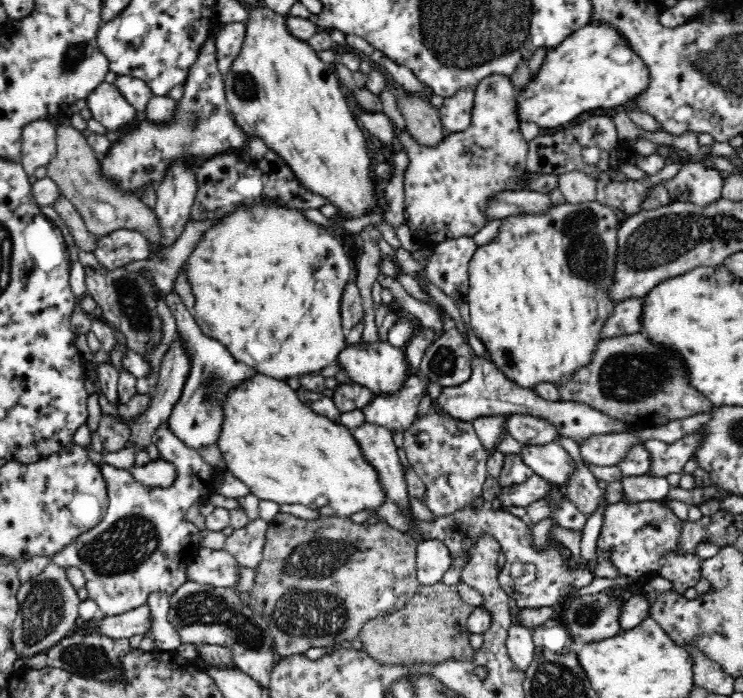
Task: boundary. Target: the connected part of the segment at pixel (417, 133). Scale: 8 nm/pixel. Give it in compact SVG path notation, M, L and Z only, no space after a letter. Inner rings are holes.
M418 94L400 95L397 105L405 118L405 128L418 143L435 147L446 138L439 109L433 107L425 97Z

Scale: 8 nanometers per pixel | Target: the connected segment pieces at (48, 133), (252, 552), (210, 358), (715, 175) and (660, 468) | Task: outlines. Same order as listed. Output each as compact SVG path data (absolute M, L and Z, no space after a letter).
M49 120L30 121L22 128L20 161L28 174L52 160L56 148L55 128Z
M259 517L250 521L244 528L234 529L233 533L227 536L224 549L230 551L241 566L255 569L262 560L268 524L269 521Z
M172 291L166 294L164 300L176 319L181 346L191 360L190 372L182 394L168 417L167 425L178 440L200 451L218 442L218 436L222 432L222 422L224 422L222 402L226 400L226 394L230 394L232 390L248 382L252 376L258 376L259 372L258 369L234 359L230 350L220 341L206 337L201 326L193 318L193 312L186 308L177 292Z
M686 161L680 165L672 181L664 182L672 197L671 202L690 202L697 206L708 206L721 198L725 174L707 167L701 161Z
M700 426L695 432L688 434L674 443L664 443L657 439L649 439L643 442L652 459L652 468L647 472L650 476L666 478L668 474L682 472L685 464L692 458L694 451L701 443L703 428Z

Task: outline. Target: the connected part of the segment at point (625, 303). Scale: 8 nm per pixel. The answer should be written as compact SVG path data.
M626 298L619 302L612 316L602 328L602 339L640 333L642 330L641 304L643 298Z

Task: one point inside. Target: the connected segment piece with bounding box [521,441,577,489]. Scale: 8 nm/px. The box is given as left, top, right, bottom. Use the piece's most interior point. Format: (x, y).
(553, 463)

